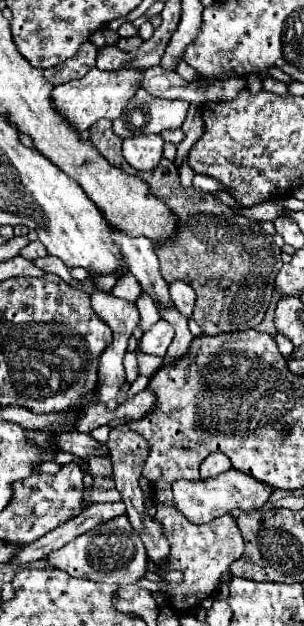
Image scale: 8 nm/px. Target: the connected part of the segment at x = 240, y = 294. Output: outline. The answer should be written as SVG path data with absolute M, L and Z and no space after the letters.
M97 121L97 125L91 125L91 143L113 167L125 169L149 183L151 191L179 217L179 231L175 239L165 245L157 245L157 257L161 261L161 275L165 281L181 279L195 289L197 303L193 319L203 333L217 335L255 329L263 321L271 303L275 275L283 265L281 249L273 243L273 237L261 229L261 223L235 215L211 193L197 191L195 187L185 189L179 183L177 167L171 161L161 161L153 171L131 169L121 155L121 137L113 133L111 121Z

